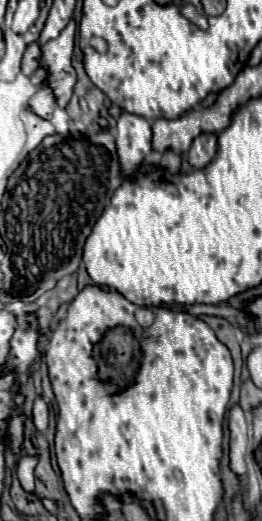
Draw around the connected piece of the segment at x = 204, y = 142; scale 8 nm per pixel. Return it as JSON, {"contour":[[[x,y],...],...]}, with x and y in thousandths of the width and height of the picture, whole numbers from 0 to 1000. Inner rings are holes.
{"contour":[[[767,255],[721,290],[721,313],[744,324],[775,324],[790,313],[805,313],[805,305],[821,301],[828,290],[828,259],[821,255]]]}

